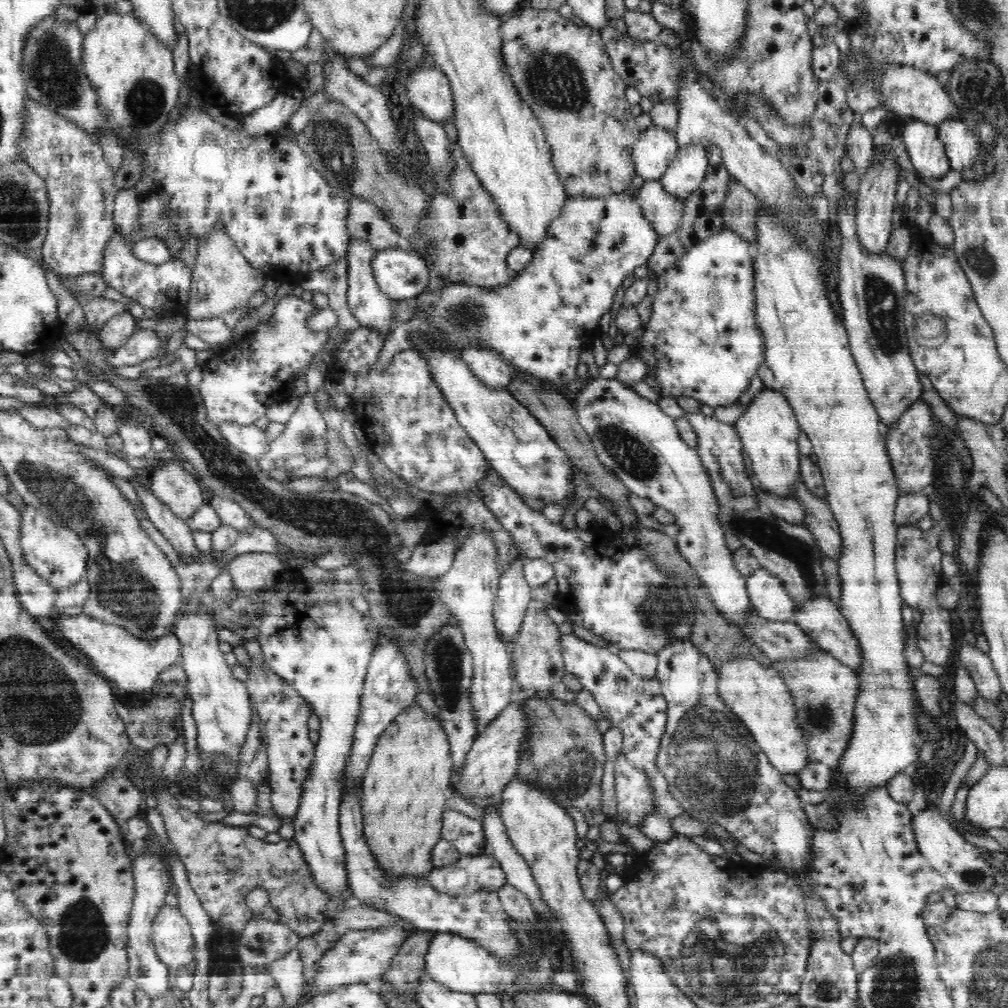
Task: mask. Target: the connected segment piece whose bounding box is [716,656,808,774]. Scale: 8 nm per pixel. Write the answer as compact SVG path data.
M738 658L734 662L716 664L717 694L724 699L728 710L736 717L756 740L757 746L770 759L771 765L783 774L797 774L808 765L808 747L804 746L801 738L801 729L796 721L796 707L793 706L793 698L784 683L783 678L772 666L760 664L755 660Z

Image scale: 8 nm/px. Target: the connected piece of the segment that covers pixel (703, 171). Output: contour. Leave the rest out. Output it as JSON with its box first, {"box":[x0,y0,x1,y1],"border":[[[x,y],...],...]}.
{"box":[659,144,708,200],"border":[[[700,144],[680,146],[676,159],[659,182],[666,192],[685,200],[703,183],[708,172],[708,162],[704,146]]]}

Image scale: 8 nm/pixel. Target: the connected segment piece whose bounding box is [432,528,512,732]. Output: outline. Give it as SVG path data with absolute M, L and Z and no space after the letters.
M472 528L468 538L456 551L452 566L432 582L438 600L454 615L460 624L467 650L472 654L475 667L471 680L471 704L479 716L479 732L483 732L511 703L512 675L507 644L500 641L494 618L493 605L497 598L502 572L497 565L497 548L489 532Z

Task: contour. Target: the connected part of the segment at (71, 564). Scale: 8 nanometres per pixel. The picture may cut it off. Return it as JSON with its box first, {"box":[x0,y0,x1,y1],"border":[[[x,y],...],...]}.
{"box":[20,506,88,588],"border":[[[28,506],[22,512],[22,530],[20,530],[21,554],[24,555],[24,563],[45,580],[50,588],[66,588],[74,582],[78,582],[86,572],[86,561],[88,552],[84,542],[80,542],[80,537],[70,528],[56,526],[48,522],[48,518],[38,508]]]}

